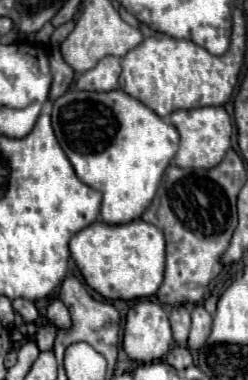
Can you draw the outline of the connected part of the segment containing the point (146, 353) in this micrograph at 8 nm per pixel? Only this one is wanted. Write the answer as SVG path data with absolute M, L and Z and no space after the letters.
M138 301L126 313L122 347L132 361L160 361L172 345L166 311L152 301Z

